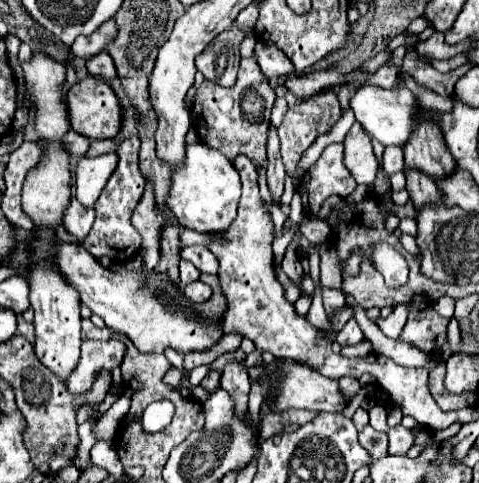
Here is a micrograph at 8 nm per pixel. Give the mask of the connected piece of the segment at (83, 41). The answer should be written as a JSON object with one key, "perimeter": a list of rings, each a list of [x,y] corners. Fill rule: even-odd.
{"perimeter":[[[107,20],[105,24],[101,24],[101,28],[97,28],[97,32],[89,36],[77,36],[77,40],[71,44],[71,52],[79,58],[91,58],[99,54],[115,36],[117,36],[115,20]]]}

